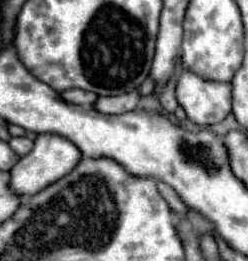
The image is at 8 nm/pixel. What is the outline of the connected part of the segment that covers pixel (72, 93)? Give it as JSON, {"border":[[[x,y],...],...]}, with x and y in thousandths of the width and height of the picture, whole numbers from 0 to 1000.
{"border":[[[282,337],[282,345],[250,345],[234,352],[242,375],[258,375],[266,391],[290,391],[290,398],[323,398],[323,406],[371,406],[371,391],[395,375],[387,360],[371,352],[347,352],[347,345],[306,345],[306,337]]]}

